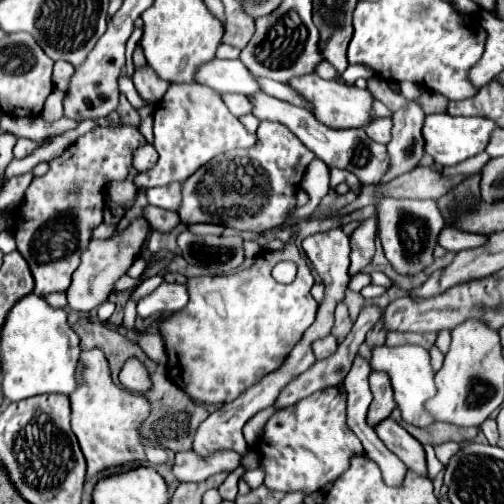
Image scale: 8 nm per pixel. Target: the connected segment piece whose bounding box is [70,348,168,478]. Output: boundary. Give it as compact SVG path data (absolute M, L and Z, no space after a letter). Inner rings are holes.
M92 348L88 352L80 354L80 364L82 368L78 370L78 388L76 392L70 394L70 404L72 404L72 432L76 434L82 454L88 462L88 472L86 478L92 478L94 474L100 474L104 470L110 468L118 468L130 462L144 462L148 460L150 464L168 464L168 450L158 446L158 444L144 444L142 436L140 436L140 424L146 420L148 412L150 412L150 404L148 398L144 394L134 394L130 390L118 388L112 382L110 376L110 368L108 368L108 360L104 356L104 350L100 348Z

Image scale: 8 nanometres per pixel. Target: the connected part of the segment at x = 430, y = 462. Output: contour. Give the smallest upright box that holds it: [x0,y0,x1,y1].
[424,446,444,480]

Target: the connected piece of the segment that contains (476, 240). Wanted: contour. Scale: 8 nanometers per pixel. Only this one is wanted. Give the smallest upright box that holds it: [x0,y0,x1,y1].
[440,226,488,252]

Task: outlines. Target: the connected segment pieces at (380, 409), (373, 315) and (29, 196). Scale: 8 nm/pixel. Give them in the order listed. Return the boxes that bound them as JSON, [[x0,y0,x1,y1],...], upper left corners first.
[[368,372,396,426],[276,308,382,408],[14,126,146,296]]

